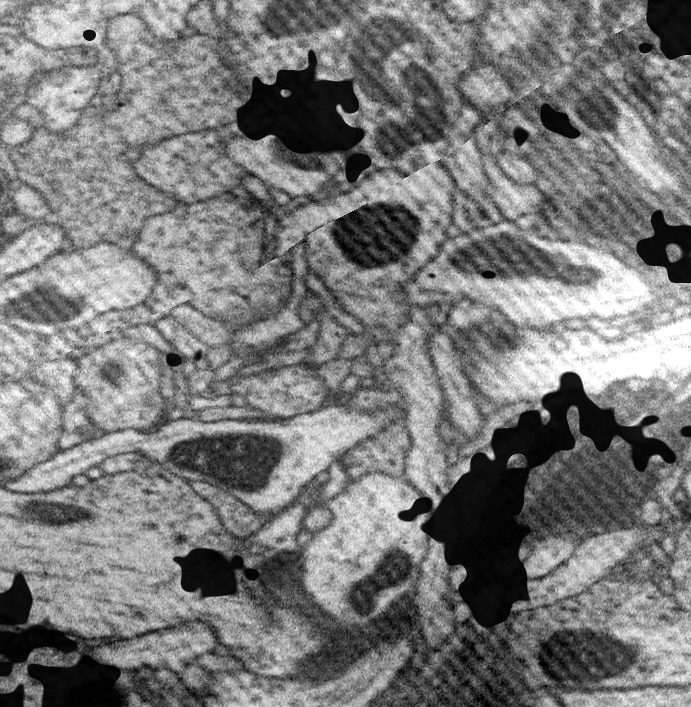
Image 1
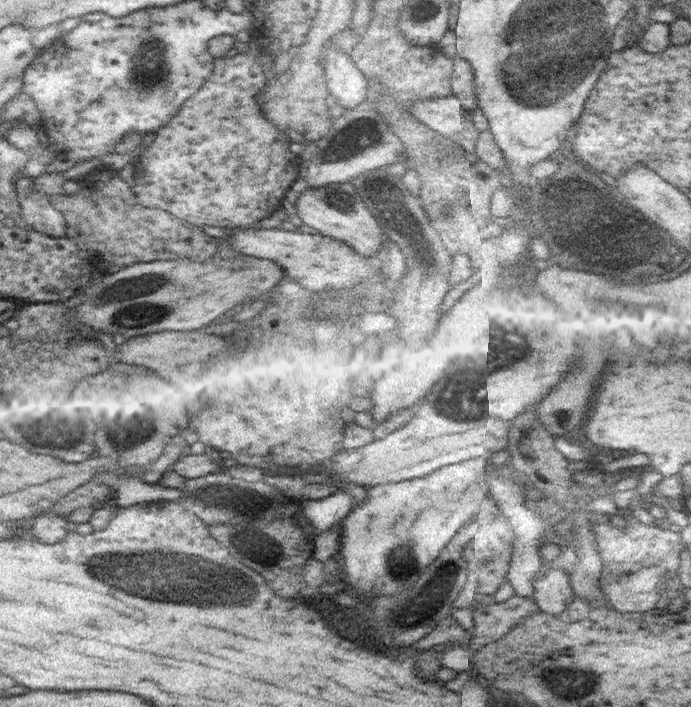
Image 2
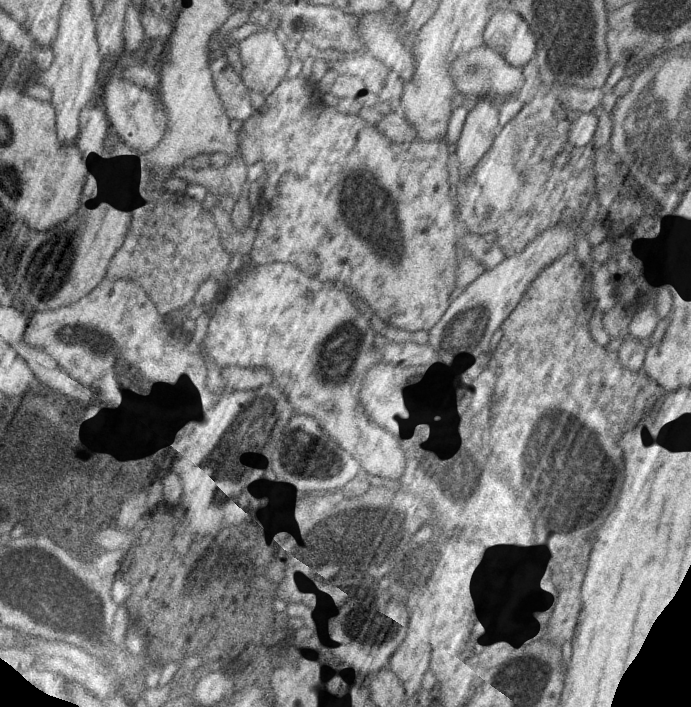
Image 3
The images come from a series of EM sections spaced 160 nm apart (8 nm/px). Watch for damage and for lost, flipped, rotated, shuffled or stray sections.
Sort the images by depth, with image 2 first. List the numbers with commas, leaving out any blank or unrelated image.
2, 1, 3

